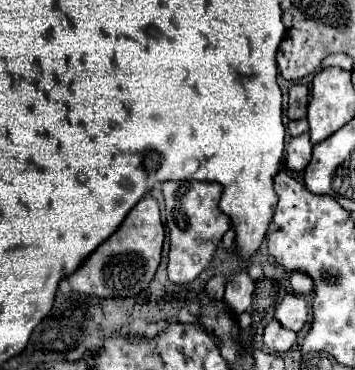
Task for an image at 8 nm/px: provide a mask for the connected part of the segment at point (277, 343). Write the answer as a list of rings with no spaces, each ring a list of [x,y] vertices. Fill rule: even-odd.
[[[275,318],[265,326],[265,334],[263,334],[265,344],[273,350],[273,352],[287,352],[293,348],[297,334],[293,330],[285,330]]]

